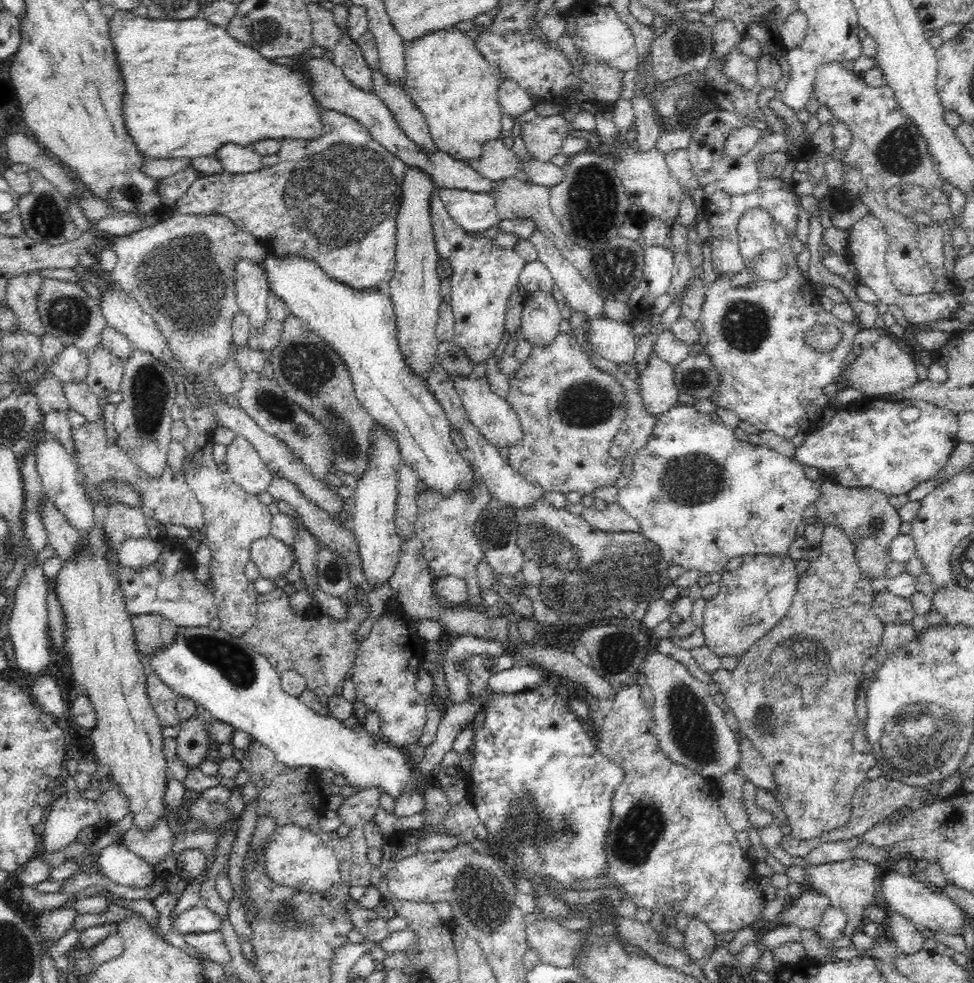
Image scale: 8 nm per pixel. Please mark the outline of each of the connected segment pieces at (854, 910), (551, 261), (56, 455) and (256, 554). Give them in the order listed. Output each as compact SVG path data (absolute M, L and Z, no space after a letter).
M793 857L794 866L800 866L808 875L808 880L804 881L811 884L820 894L830 899L831 905L842 909L847 918L845 934L848 938L855 932L862 931L862 927L868 922L864 915L864 908L872 904L884 907L883 901L879 898L879 878L882 876L885 867L874 865L862 858L852 857L842 862L831 862L822 864L806 863L806 857Z
M540 229L534 230L528 239L537 250L537 260L551 272L572 310L583 312L587 319L598 319L603 311L603 298L598 292Z
M43 412L41 413L39 424L35 427L37 438L33 450L35 450L36 468L42 479L43 493L50 497L50 500L54 502L56 508L60 509L60 512L64 513L68 523L76 528L82 536L86 536L96 526L92 513L94 504L81 484L75 457L64 449L62 443L56 437L48 434L48 430L45 430L43 423L45 415Z
M268 536L251 545L250 559L260 569L260 576L274 582L292 569L296 554L293 547Z

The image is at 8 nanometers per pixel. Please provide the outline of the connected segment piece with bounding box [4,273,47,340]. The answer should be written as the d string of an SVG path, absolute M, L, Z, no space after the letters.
M38 273L13 276L7 282L4 294L7 306L14 311L23 330L40 340L47 332L37 313L37 296L42 279Z

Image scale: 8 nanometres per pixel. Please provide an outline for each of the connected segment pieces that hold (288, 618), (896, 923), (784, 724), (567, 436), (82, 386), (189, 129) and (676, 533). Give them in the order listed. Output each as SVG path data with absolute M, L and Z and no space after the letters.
M275 588L268 594L262 594L258 598L258 620L241 636L241 639L248 643L256 652L265 656L278 675L285 671L296 671L307 681L307 689L316 693L318 702L327 704L330 696L342 689L348 673L353 671L355 659L359 652L358 641L354 637L356 628L369 616L369 610L356 599L348 605L348 616L343 621L332 619L319 613L316 617L299 617L291 610L290 596L283 592L283 588Z
M888 912L884 926L888 928L889 935L893 937L903 954L914 954L922 950L922 944L927 939L928 933L909 918L897 912Z
M826 525L823 527L824 535L821 542L821 554L819 558L810 561L810 567L808 570L799 576L798 589L793 599L793 604L790 606L788 614L766 634L762 636L760 640L756 640L756 644L748 652L745 652L739 657L738 667L732 672L726 670L718 670L713 674L708 675L700 671L696 662L693 660L692 653L684 648L678 647L678 641L676 639L670 639L670 637L660 638L657 642L657 651L673 658L677 662L684 664L688 668L688 671L697 680L704 683L718 683L720 690L724 696L725 703L736 716L739 727L742 734L750 740L754 745L754 748L758 750L762 758L770 765L772 774L774 775L775 793L773 794L776 802L780 804L782 810L787 819L787 825L791 828L791 835L794 838L808 840L815 836L820 836L825 832L830 832L835 828L843 827L851 816L851 800L854 791L867 777L866 773L875 764L875 759L870 752L857 752L852 745L852 738L854 738L854 732L861 726L860 721L856 717L854 702L856 702L856 692L860 688L860 677L863 674L863 666L866 664L870 657L874 656L877 651L877 647L882 644L884 623L874 615L872 611L872 602L874 600L874 590L872 589L872 580L867 578L858 565L857 557L855 556L856 547L853 541L843 532L842 529L836 526Z
M560 333L547 347L540 347L534 345L532 347L529 357L520 365L518 371L509 378L510 390L508 391L507 397L505 398L510 406L516 411L521 424L523 433L521 441L514 447L508 447L508 458L507 463L520 473L530 484L541 488L544 492L579 492L581 495L587 495L592 493L597 488L604 488L605 486L612 486L617 478L619 478L622 472L622 460L614 459L609 453L610 447L612 446L614 437L618 434L620 428L622 428L625 416L626 416L626 405L625 400L625 389L619 383L619 380L596 368L592 361L589 359L589 354L584 347L578 344L578 338L573 334Z
M85 380L63 383L63 391L70 411L79 412L88 422L94 422L100 415L103 416L103 407L98 403L100 398L90 390Z
M117 9L109 18L109 31L124 78L124 125L138 152L145 158L198 158L214 156L223 144L248 146L264 138L322 136L326 111L312 97L310 79L303 68L270 64L258 50L232 38L227 27L196 16L186 20L147 19Z
M677 402L668 412L662 413L655 419L655 425L652 429L646 444L638 449L632 456L632 468L634 471L629 476L628 484L619 488L616 502L624 508L624 510L635 518L640 525L640 533L653 543L660 553L662 559L668 565L681 566L686 571L696 569L700 574L709 574L714 571L723 571L726 564L734 559L734 556L748 555L774 555L789 556L790 547L797 538L796 532L798 526L802 522L802 512L808 508L810 504L814 504L818 500L818 496L822 494L822 481L810 480L806 477L802 465L798 464L794 459L782 456L776 450L766 446L758 445L757 447L748 443L748 441L739 440L734 435L734 429L726 427L724 423L712 422L711 415L699 412L694 409L693 405L680 404Z

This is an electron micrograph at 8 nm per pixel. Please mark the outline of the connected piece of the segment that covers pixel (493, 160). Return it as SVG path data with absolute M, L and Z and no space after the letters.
M502 138L486 141L480 156L465 163L492 182L516 177L520 168L519 158L512 149L506 148Z

